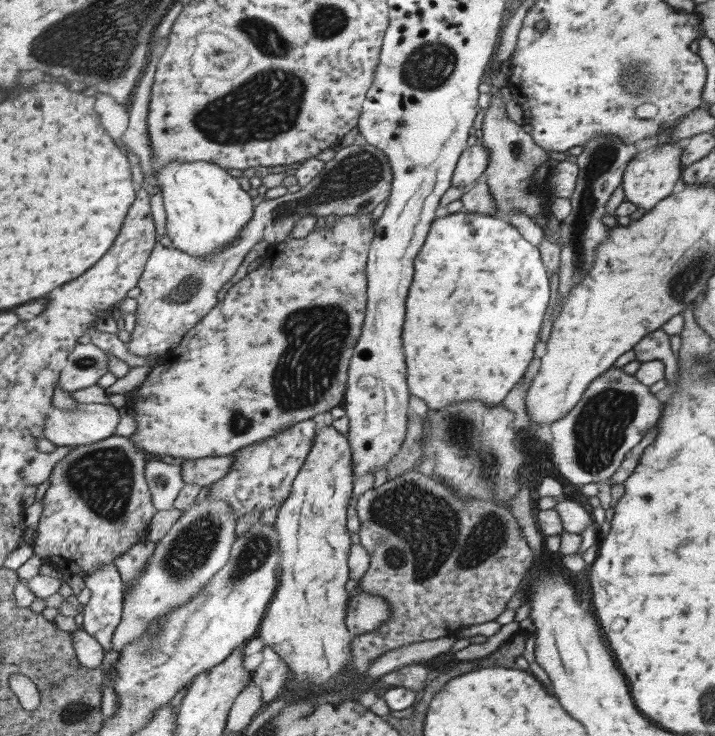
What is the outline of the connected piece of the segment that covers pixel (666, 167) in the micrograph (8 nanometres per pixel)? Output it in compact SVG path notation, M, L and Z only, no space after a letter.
M662 143L650 146L639 152L628 162L623 174L622 188L628 202L633 202L642 210L650 211L658 202L671 196L674 184L680 180L683 167L681 166L681 152L683 144Z

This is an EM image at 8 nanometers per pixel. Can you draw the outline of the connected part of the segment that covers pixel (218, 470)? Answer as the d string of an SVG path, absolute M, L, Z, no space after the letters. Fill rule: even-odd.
M233 454L187 459L180 462L182 481L202 486L212 485L222 480L234 462Z

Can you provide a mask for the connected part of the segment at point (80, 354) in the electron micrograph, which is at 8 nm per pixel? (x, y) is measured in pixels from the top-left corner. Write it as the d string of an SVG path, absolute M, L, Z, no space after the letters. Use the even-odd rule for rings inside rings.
M78 344L67 358L57 384L68 392L94 386L109 371L108 361L108 355L98 346Z

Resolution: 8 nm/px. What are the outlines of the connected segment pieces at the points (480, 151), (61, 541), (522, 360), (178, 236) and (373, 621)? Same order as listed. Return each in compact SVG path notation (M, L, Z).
M479 141L476 145L468 147L458 159L453 172L451 186L468 186L472 182L483 179L486 165L489 161L489 152Z
M115 434L92 444L73 447L70 454L55 464L48 477L50 487L42 499L43 511L36 528L33 554L62 568L89 572L103 564L113 564L116 556L128 552L141 540L157 512L145 478L144 455L131 438Z
M461 210L456 214L449 214L433 221L424 245L417 254L417 259L414 260L414 270L413 281L405 304L406 314L402 329L402 349L407 364L407 383L410 394L422 398L428 408L434 408L434 410L442 410L452 403L469 401L470 399L480 400L486 407L499 405L506 394L526 374L526 370L534 358L534 349L536 342L539 342L542 320L544 320L544 314L548 308L548 300L550 300L549 274L542 262L539 248L524 240L518 229L514 228L508 219L467 213Z
M174 161L173 163L168 163L165 167L161 168L161 171L157 172L156 178L156 189L161 190L162 198L164 199L164 210L166 211L166 231L167 236L172 242L172 247L183 250L188 254L191 254L196 260L206 260L206 258L212 258L212 255L215 255L218 251L221 251L223 248L229 247L230 244L234 244L234 240L238 240L238 236L242 236L242 230L246 228L246 224L250 224L252 216L254 216L254 206L256 203L250 197L245 189L240 187L238 179L234 176L231 176L227 169L218 166L217 164L207 163L204 161L194 161L194 162L182 162Z
M360 590L350 595L345 613L347 629L353 635L361 635L381 627L391 617L391 608L383 596L372 596Z

